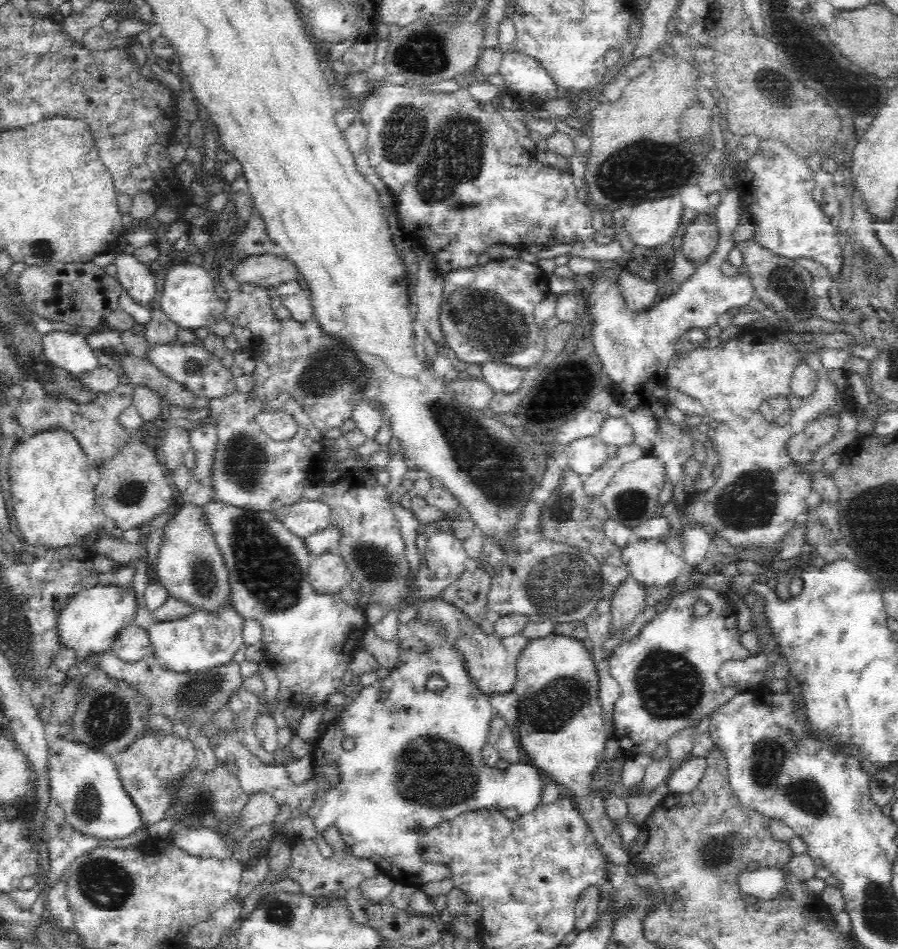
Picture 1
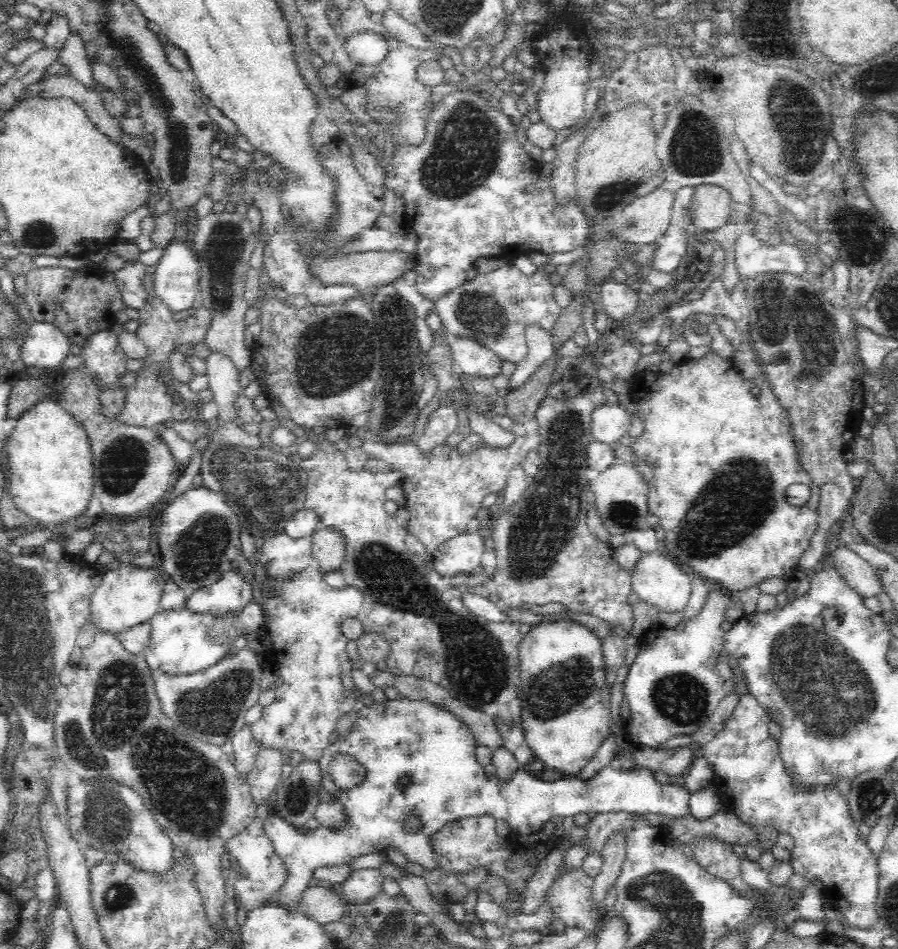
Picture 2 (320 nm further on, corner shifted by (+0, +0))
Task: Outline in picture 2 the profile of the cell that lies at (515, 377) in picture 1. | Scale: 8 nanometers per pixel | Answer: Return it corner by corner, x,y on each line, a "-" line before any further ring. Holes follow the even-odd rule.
458,338
450,344
450,353
454,367
459,373
472,377
494,378
501,374
504,362
489,348
475,340

